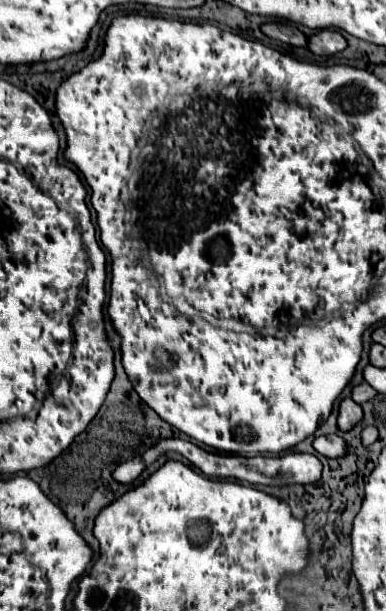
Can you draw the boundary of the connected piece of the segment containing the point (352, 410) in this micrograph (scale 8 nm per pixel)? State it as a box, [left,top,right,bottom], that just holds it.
[337,398,363,432]

